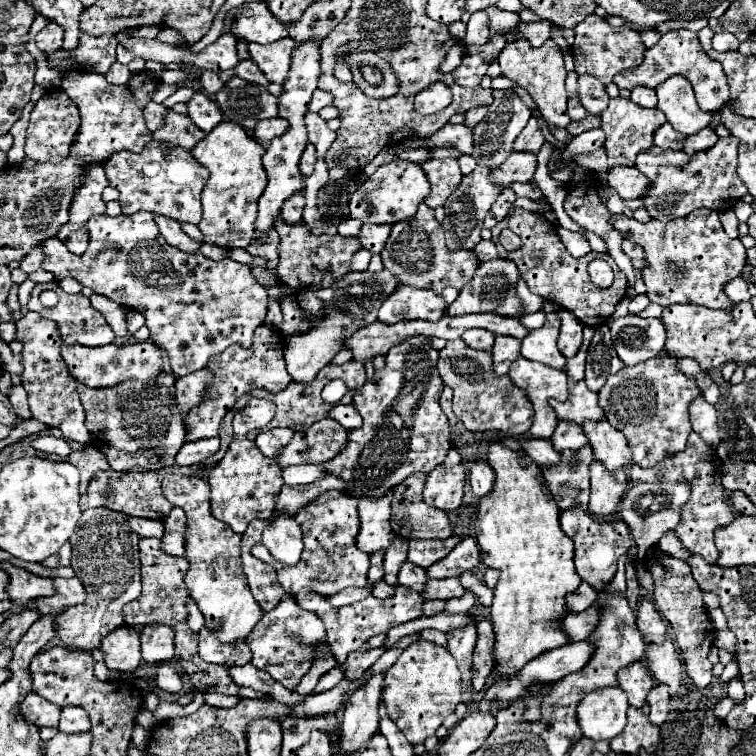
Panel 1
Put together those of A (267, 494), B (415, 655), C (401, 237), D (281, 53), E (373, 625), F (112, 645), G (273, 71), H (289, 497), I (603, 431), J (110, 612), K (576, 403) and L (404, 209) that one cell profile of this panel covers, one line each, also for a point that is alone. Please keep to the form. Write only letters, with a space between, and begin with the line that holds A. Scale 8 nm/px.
A
B
C
D G
E
F
H
I
J
K
L

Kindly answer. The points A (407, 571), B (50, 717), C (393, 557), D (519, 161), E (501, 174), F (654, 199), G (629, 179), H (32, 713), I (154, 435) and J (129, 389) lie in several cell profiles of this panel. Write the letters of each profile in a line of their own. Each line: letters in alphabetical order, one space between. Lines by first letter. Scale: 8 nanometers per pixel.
A
B H
C
D E
F
G
I J

